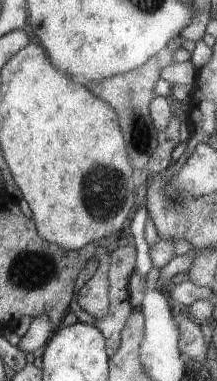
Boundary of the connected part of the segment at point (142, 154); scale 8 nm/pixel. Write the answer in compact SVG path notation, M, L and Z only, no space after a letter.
M151 55L147 61L136 68L102 79L89 86L89 91L93 91L93 95L97 95L99 99L109 103L115 110L125 142L125 149L134 171L141 169L147 163L158 144L157 131L152 124L148 110L150 101L155 97L152 90L153 85L157 79L161 78L155 55Z

